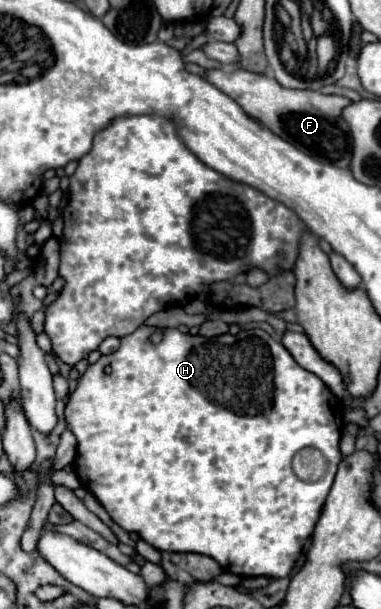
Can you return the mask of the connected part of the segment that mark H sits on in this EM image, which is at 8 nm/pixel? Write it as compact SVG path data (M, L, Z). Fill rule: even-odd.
M140 326L132 334L122 338L122 344L116 352L102 356L98 362L90 364L86 372L80 376L78 386L72 394L68 394L66 402L66 428L76 436L78 448L76 458L72 462L72 468L76 464L76 476L84 488L88 488L100 504L104 504L110 518L120 524L126 532L140 534L142 540L152 544L156 550L168 550L168 552L196 552L214 558L226 572L238 574L238 576L272 576L282 578L288 576L294 562L302 554L302 548L308 540L308 536L314 532L314 526L320 518L320 510L324 506L324 500L330 492L336 468L342 460L338 442L340 432L344 426L342 420L342 406L340 400L328 390L328 386L312 372L304 370L296 364L292 354L274 338L270 338L260 328L240 330L236 336L222 334L216 338L204 338L204 336L192 336L182 334L176 328L168 328L164 338L154 344L150 340L154 328ZM302 448L318 448L326 460L328 460L328 472L318 482L304 482L292 472L292 458Z

